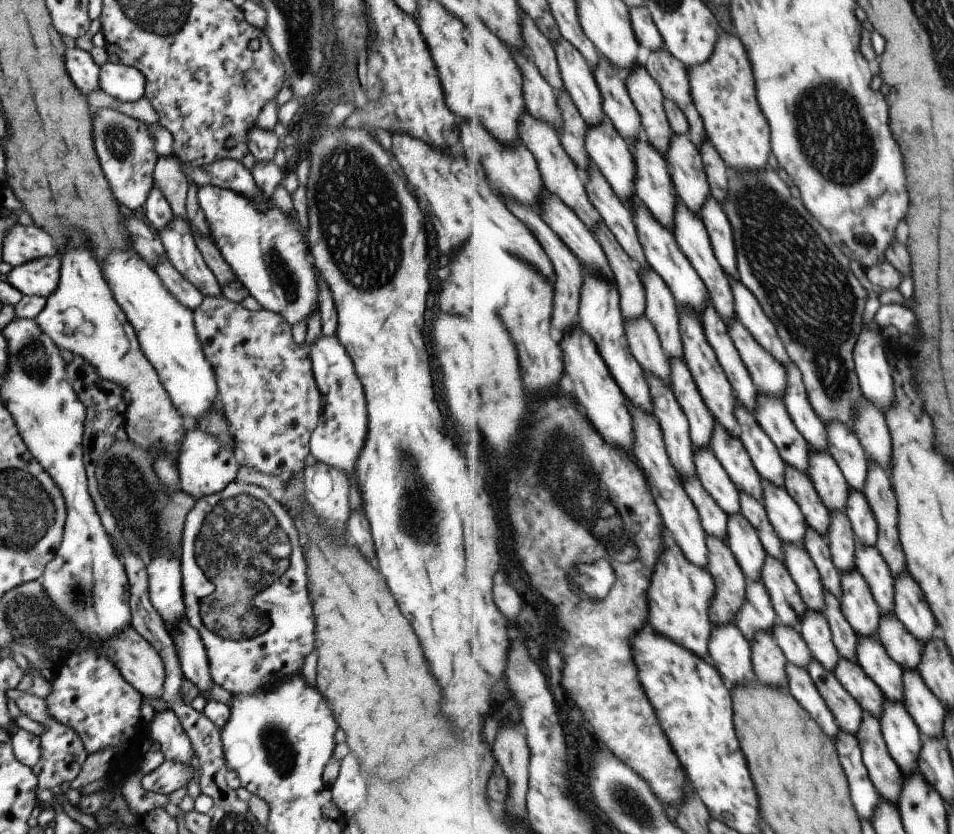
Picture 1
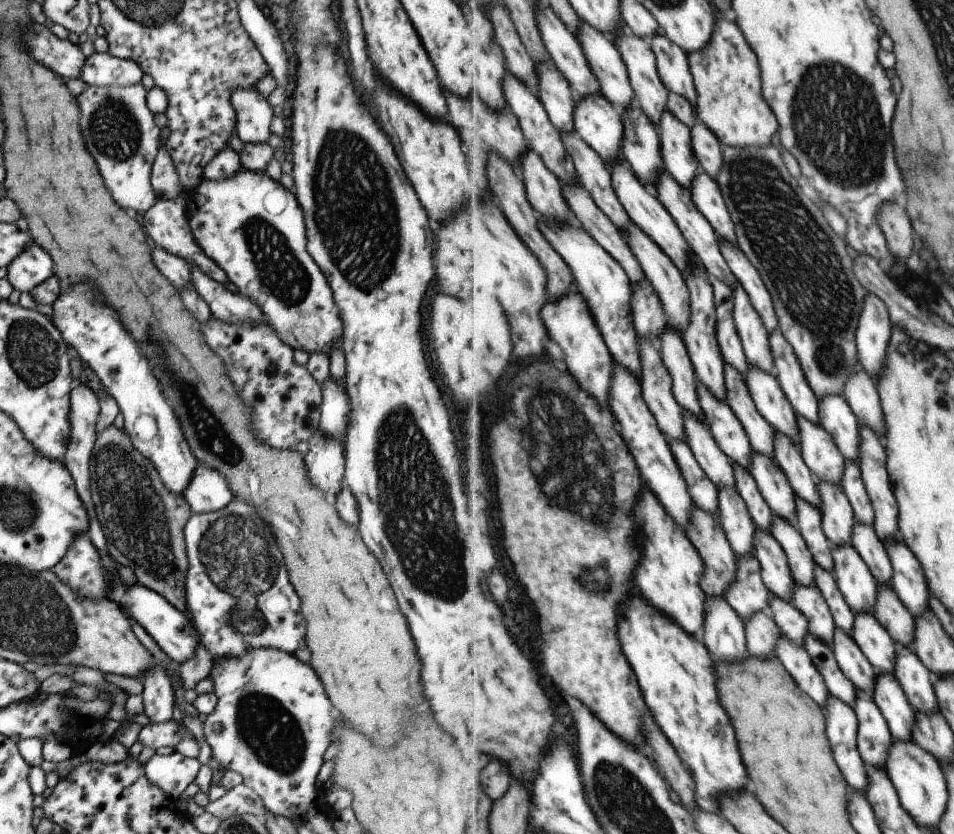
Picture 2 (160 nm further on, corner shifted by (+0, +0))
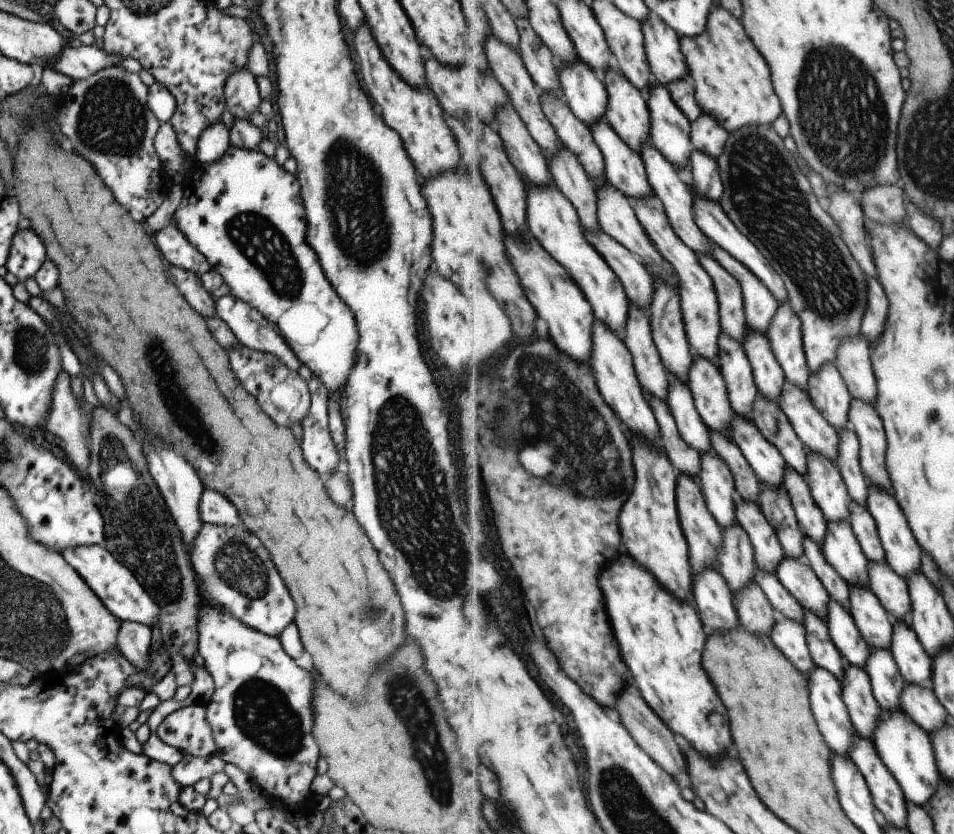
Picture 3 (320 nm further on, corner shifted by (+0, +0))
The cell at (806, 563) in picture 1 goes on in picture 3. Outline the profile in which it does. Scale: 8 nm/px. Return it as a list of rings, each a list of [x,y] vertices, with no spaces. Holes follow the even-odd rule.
[[[764,484],[760,509],[775,528],[789,558],[805,560],[805,534],[798,522],[788,491],[784,486]]]

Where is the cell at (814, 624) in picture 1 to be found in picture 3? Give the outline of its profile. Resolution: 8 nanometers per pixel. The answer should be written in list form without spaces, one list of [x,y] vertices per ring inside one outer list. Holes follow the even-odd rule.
[[[786,557],[775,574],[804,609],[813,610],[823,622],[829,620],[832,598],[806,560]]]

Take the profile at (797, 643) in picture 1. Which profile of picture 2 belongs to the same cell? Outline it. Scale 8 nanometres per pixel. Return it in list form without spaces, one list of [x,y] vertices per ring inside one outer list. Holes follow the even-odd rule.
[[[773,594],[768,611],[774,617],[783,635],[793,642],[804,644],[810,632],[809,621],[804,612],[801,612],[793,602],[780,599]]]

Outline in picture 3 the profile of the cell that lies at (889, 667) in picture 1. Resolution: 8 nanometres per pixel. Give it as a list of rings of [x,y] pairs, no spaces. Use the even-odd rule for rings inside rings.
[[[850,586],[851,612],[865,642],[873,650],[889,650],[895,633],[894,622],[881,600],[866,586]]]

